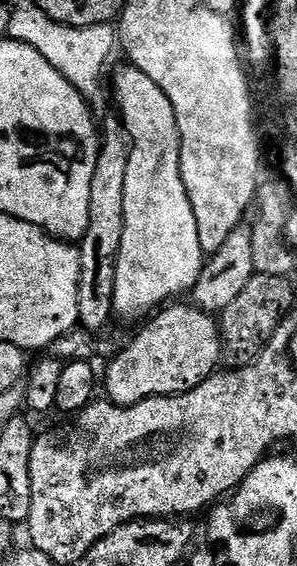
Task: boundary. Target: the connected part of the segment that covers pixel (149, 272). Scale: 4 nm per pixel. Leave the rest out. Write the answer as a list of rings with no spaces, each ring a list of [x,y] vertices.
[[[131,65],[125,67],[125,71],[116,75],[114,103],[120,106],[119,117],[130,133],[132,156],[126,167],[125,228],[117,255],[113,309],[124,319],[143,320],[175,300],[172,299],[175,295],[187,296],[191,292],[204,272],[206,254],[182,181],[180,134],[174,105],[170,105],[170,97],[146,73]]]

